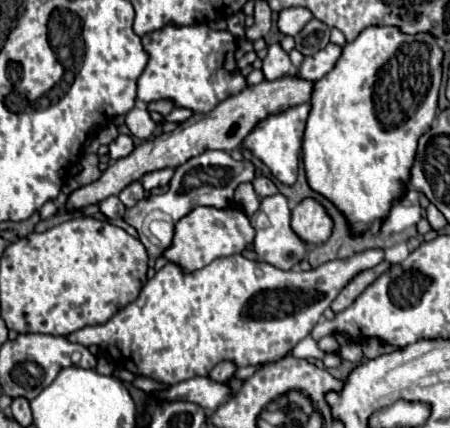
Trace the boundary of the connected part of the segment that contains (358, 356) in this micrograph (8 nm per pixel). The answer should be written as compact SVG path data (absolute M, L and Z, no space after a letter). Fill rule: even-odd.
M356 342L342 346L339 355L344 360L350 361L352 363L359 363L364 357L361 345Z

